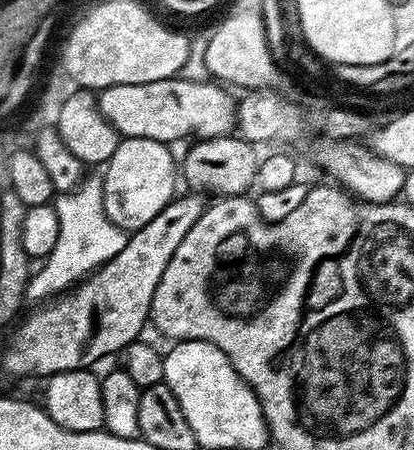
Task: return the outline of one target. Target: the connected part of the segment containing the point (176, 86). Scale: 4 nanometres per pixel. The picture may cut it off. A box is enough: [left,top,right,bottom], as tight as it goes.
[97,76,236,144]

